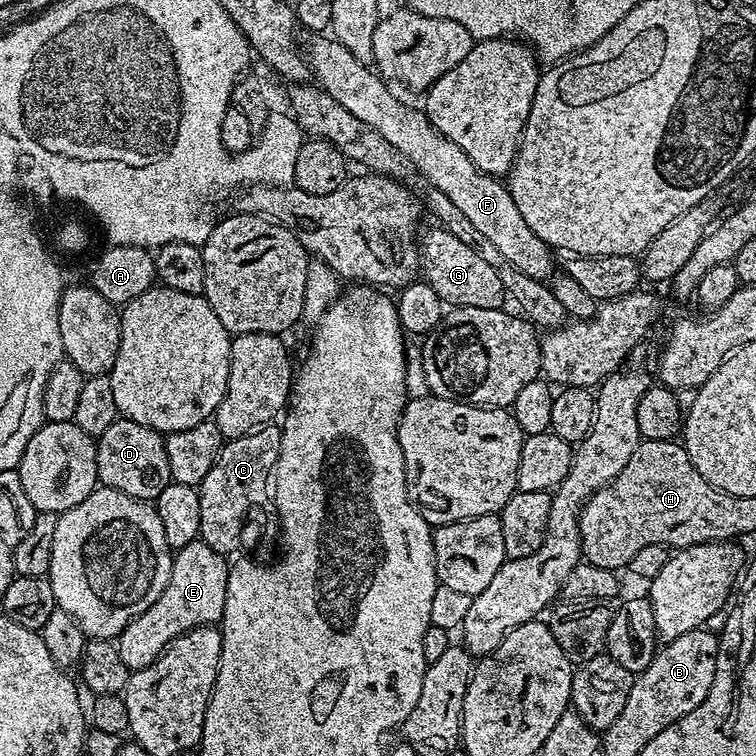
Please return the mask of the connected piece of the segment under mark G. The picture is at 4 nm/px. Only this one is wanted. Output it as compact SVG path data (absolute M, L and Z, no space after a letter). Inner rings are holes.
M435 226L419 237L423 283L429 284L445 305L465 308L478 306L482 310L501 307L506 300L502 278L466 242L454 238L443 226Z

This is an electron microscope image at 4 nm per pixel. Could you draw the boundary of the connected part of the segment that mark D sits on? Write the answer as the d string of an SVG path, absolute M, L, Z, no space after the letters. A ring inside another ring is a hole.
M117 418L110 430L96 440L98 481L103 487L113 488L122 494L145 502L155 501L166 486L173 483L170 462L166 458L164 436L150 426L142 426L133 420Z

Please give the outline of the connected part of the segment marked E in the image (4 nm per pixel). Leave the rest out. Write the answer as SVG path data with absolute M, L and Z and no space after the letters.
M199 538L173 555L170 578L166 582L166 590L162 590L158 602L154 602L154 606L150 606L150 610L138 614L138 618L131 620L126 626L126 630L122 630L122 634L115 641L118 654L122 654L122 662L126 662L129 673L150 667L167 650L170 642L174 642L174 638L207 624L219 625L220 621L224 619L226 610L226 598L228 597L226 582L228 581L229 567L229 561L225 556L210 550L210 546L206 546Z

